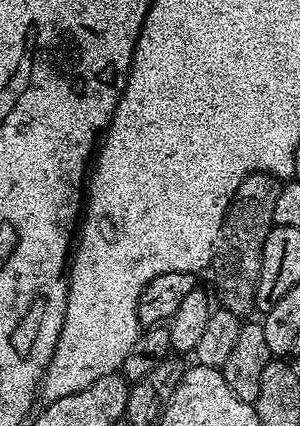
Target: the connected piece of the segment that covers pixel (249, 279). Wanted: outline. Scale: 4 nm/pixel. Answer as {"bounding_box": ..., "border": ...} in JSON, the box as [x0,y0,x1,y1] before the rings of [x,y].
{"bounding_box":[211,174,281,316],"border":[[[248,174],[239,184],[235,196],[229,202],[221,229],[211,271],[217,285],[217,298],[224,309],[238,316],[254,313],[257,300],[257,285],[263,264],[263,244],[273,231],[275,216],[275,196],[279,196],[281,186],[272,174]]]}

